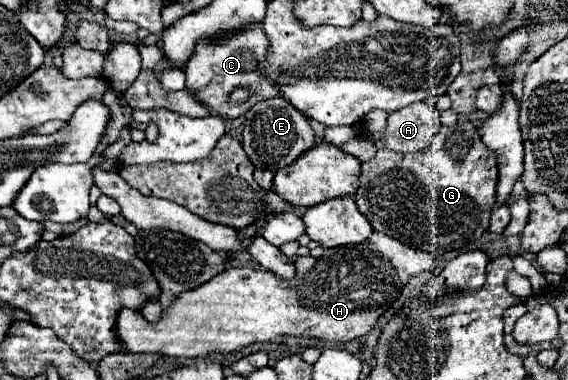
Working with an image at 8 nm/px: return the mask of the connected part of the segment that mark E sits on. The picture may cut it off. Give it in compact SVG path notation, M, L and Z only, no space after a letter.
M277 96L277 98L263 100L251 106L251 110L247 110L241 146L255 168L271 170L275 174L283 166L295 162L303 152L311 150L315 146L315 136L307 118L299 110L295 110L285 98Z

